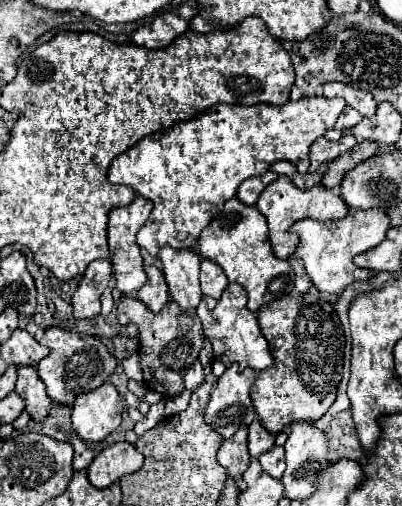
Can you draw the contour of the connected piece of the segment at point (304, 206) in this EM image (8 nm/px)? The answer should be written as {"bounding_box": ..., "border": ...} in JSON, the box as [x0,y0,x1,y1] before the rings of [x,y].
{"bounding_box":[257,176,347,258],"border":[[[279,176],[273,184],[269,184],[261,192],[257,208],[261,210],[261,214],[265,214],[265,218],[269,222],[269,240],[271,240],[271,246],[273,246],[273,254],[277,258],[287,258],[295,252],[299,244],[299,237],[289,228],[297,220],[301,220],[301,218],[335,220],[335,218],[343,218],[347,214],[347,204],[341,200],[341,196],[335,196],[331,190],[325,190],[321,186],[315,186],[311,190],[299,190],[285,176]]]}

